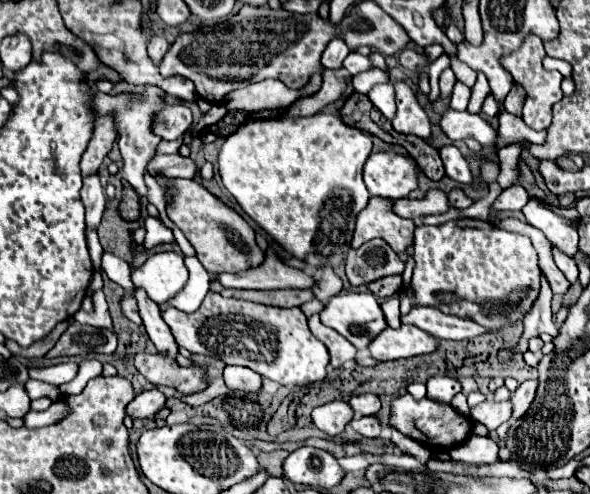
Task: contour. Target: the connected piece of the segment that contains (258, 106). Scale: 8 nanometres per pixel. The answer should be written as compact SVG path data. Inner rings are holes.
M322 72L312 74L310 82L300 90L290 90L286 84L278 80L262 80L252 86L244 86L226 94L222 106L230 112L264 112L264 110L280 110L290 106L294 100L302 96L312 96L318 92L322 84Z

